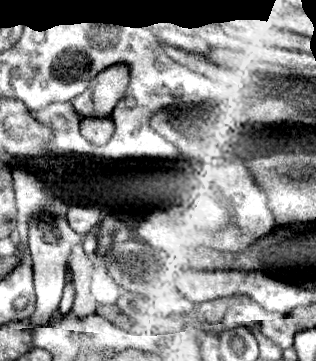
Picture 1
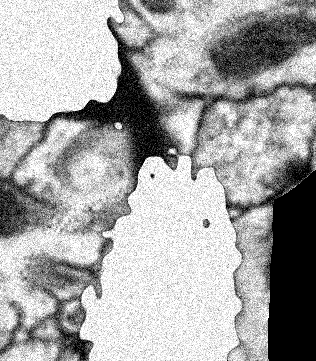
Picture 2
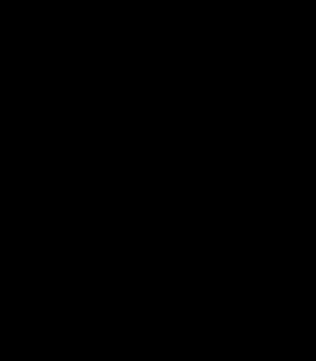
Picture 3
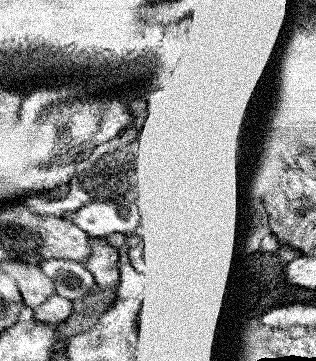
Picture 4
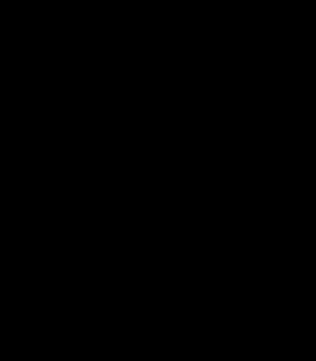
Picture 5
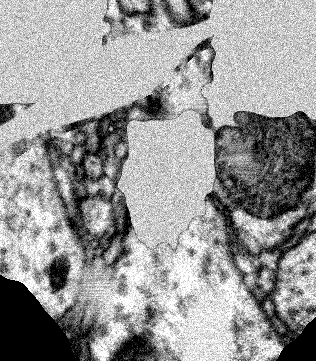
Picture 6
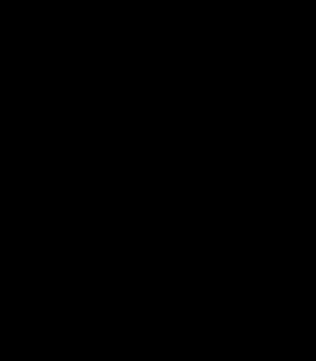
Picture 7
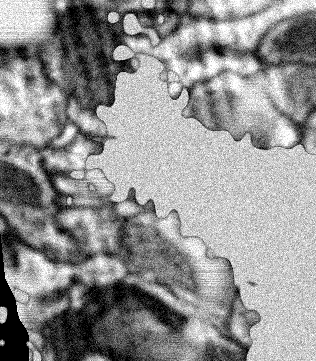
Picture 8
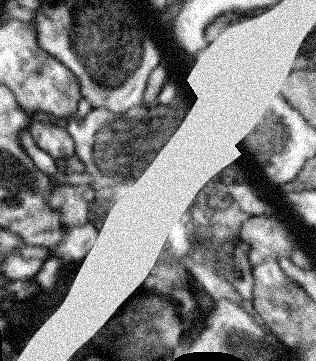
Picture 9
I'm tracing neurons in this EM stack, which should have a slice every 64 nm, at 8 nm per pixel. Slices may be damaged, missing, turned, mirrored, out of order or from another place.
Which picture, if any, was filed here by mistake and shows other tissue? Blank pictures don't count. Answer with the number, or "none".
6

